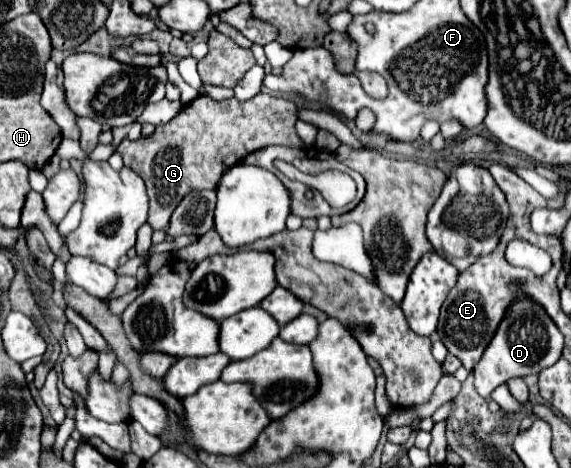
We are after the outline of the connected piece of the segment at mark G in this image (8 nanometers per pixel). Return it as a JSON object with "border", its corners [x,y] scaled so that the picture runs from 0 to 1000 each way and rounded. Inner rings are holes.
{"border":[[[450,201],[436,218],[419,218],[415,209],[398,209],[398,214],[373,214],[366,205],[345,205],[331,222],[320,226],[320,235],[296,256],[292,265],[282,265],[271,274],[271,282],[261,295],[243,295],[243,299],[226,299],[219,295],[208,308],[208,325],[215,329],[219,355],[233,359],[257,397],[257,419],[261,419],[261,479],[268,491],[292,491],[296,487],[296,466],[317,423],[335,410],[335,406],[356,406],[356,402],[377,402],[387,372],[412,355],[412,346],[426,342],[433,329],[443,321],[475,312],[475,308],[492,308],[492,312],[513,312],[527,316],[531,299],[517,282],[517,261],[520,261],[520,226],[503,214],[503,209],[482,209],[471,201]]]}

